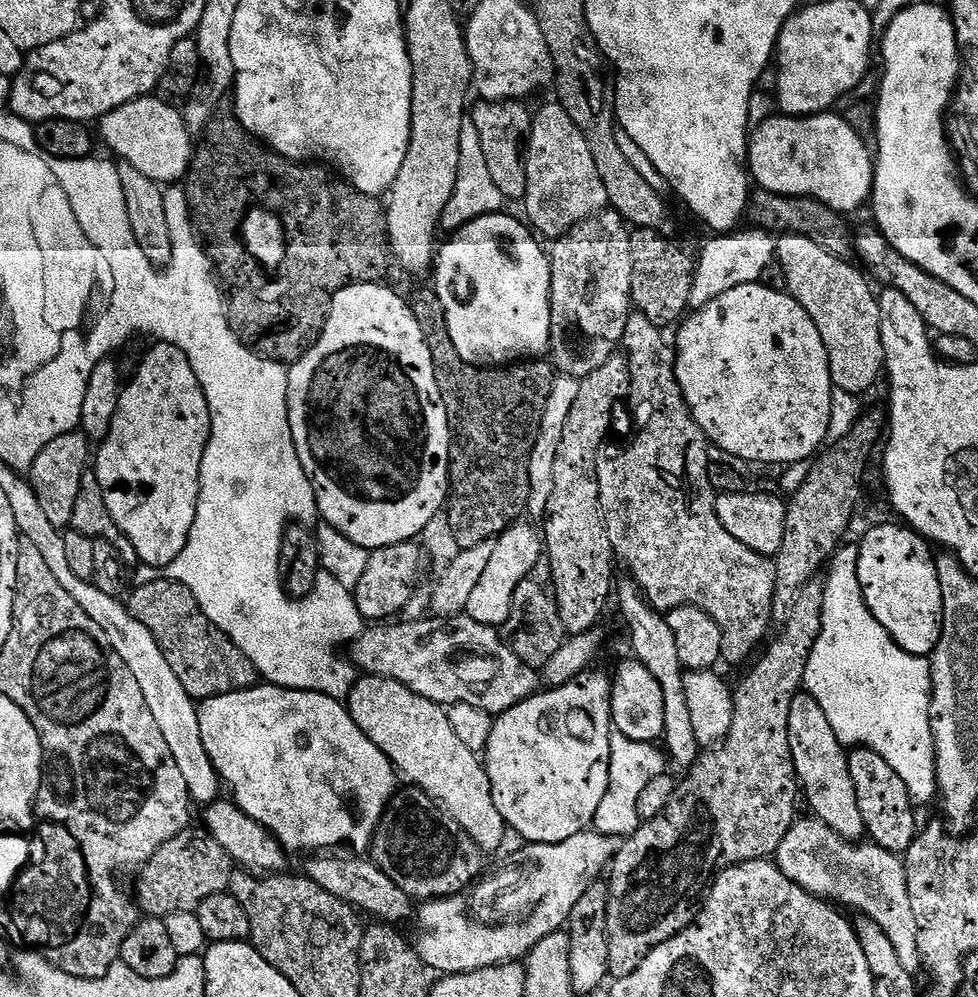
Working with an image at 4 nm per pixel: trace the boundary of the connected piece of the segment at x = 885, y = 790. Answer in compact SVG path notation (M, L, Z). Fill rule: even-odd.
M863 746L853 747L848 752L848 766L850 768L850 778L854 778L854 794L858 794L858 810L862 810L862 822L867 839L879 848L884 848L887 852L897 854L907 852L917 838L918 827L916 828L917 809L906 790L906 780L898 778L898 774L894 774L894 766L890 766L890 762L886 762L886 758L882 758L874 750Z

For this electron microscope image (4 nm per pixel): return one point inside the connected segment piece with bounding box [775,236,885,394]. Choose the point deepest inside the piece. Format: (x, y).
(837, 296)

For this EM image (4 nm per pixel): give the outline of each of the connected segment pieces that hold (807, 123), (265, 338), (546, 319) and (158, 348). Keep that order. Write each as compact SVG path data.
M773 114L766 122L751 129L748 141L746 165L757 189L779 196L809 196L841 214L856 212L869 203L876 166L874 152L869 141L863 140L848 125L843 115L821 114L818 116L785 116Z
M217 110L208 120L208 125L202 130L204 141L199 141L194 152L194 159L186 182L188 185L186 195L193 229L202 241L211 260L215 275L226 293L226 307L228 321L236 332L236 337L247 348L251 348L257 356L263 356L266 360L273 360L276 364L291 366L297 364L306 353L318 342L322 330L326 326L326 318L332 309L334 294L351 284L382 284L396 282L402 276L402 266L396 260L396 253L388 237L388 213L385 205L375 199L375 195L360 192L353 188L347 180L333 174L327 167L313 166L308 162L293 162L272 151L263 143L257 142L236 117L235 111Z
M499 211L470 222L448 238L445 244L443 241L434 257L434 291L446 314L450 342L454 342L454 350L458 350L466 363L477 366L528 362L543 357L550 348L552 261L546 248L539 244L541 241L534 235L533 229L523 219L515 220L504 215L503 211Z
M156 342L151 346L153 348L145 354L144 361L141 362L140 369L136 372L136 377L129 384L127 381L123 385L118 410L114 414L114 422L110 426L110 434L99 445L100 453L97 456L95 453L94 471L98 478L98 486L102 486L102 498L106 498L106 510L110 510L110 518L114 518L118 530L122 530L122 534L126 534L126 538L130 538L134 550L138 550L140 564L153 570L162 570L170 562L174 562L174 558L178 558L178 554L182 554L182 550L188 544L190 530L194 526L200 497L202 458L208 445L208 439L212 437L212 415L210 406L206 402L206 394L198 382L198 374L194 374L194 366L190 366L190 358L186 358L186 354L182 354L182 350L178 350L178 346L173 344Z

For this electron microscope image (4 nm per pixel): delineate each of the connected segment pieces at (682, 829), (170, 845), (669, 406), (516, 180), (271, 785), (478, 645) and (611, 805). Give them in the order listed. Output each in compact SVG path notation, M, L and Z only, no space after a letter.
M819 579L811 580L802 594L798 594L798 602L794 602L786 622L779 629L780 637L763 649L764 657L741 678L740 685L732 688L734 716L726 738L701 751L699 758L687 769L685 776L688 777L677 783L670 806L666 806L658 818L643 821L631 833L633 836L617 847L610 865L612 880L607 881L609 977L621 980L634 974L652 948L662 946L662 942L674 938L695 922L706 893L720 873L736 864L775 857L782 838L786 838L790 826L796 823L798 781L788 737L790 702L801 695L806 666L822 630L823 605L824 585Z
M192 831L179 832L173 840L166 842L156 851L150 862L146 862L143 868L139 869L135 877L137 880L134 899L137 909L145 917L163 918L170 914L195 912L199 904L210 898L210 894L228 891L234 871L232 860L207 831Z
M633 311L626 322L622 352L623 355L628 357L630 382L632 383L630 401L632 400L633 406L636 407L637 414L644 419L644 429L637 434L636 441L621 456L616 456L613 460L604 458L597 463L596 473L598 474L598 486L600 487L600 508L604 511L604 525L612 543L615 559L619 563L621 560L628 567L627 575L635 580L636 585L643 592L649 604L661 614L667 614L675 608L681 608L687 604L702 610L706 614L710 614L710 618L714 618L714 622L718 622L718 626L724 635L722 650L720 651L721 657L725 661L729 660L732 664L740 664L756 647L759 649L765 643L764 635L768 632L768 624L771 625L773 623L772 603L774 602L774 586L776 585L776 565L769 557L750 550L750 546L742 546L742 542L738 542L738 538L734 538L734 534L730 534L730 530L726 530L726 526L722 526L722 522L718 518L718 510L716 509L718 493L712 489L712 483L708 477L708 447L710 441L698 426L698 422L692 417L688 403L684 401L684 395L676 377L675 347L670 343L669 337L667 340L660 332L663 332L661 325L650 322L650 318L646 318L638 311Z
M480 100L473 103L470 108L470 119L474 122L474 127L478 129L478 138L482 141L482 154L486 154L486 166L490 169L490 178L494 178L494 186L498 186L498 190L502 190L505 201L516 202L523 201L526 194L526 162L528 161L528 139L532 137L532 118L533 113L528 112L529 105L524 102L517 102L515 100Z
M267 682L257 683L254 688L244 688L240 692L231 692L215 696L209 700L203 701L199 705L199 716L202 734L202 746L206 746L206 754L210 762L216 768L216 773L220 775L221 781L232 793L231 799L234 803L253 820L255 824L260 824L264 831L276 839L277 843L284 848L285 853L308 852L304 854L316 854L321 850L340 850L345 844L348 848L353 848L353 853L364 854L372 847L372 839L376 829L380 826L380 819L392 797L398 791L398 773L392 767L392 763L362 734L362 730L354 722L354 718L349 714L347 707L341 701L330 698L326 694L317 692L303 692L302 690L290 690L289 688L280 688L277 684Z
M467 614L427 619L408 620L405 624L376 622L365 627L364 633L350 645L351 663L361 673L402 682L402 686L414 690L414 694L422 694L422 698L430 698L430 702L435 704L478 706L478 710L486 710L493 718L509 712L537 691L537 669L524 664L522 658L514 654L512 645L505 642L503 635L496 628L486 626L482 622L474 622L474 618Z
M619 734L612 736L610 742L611 760L608 767L610 786L607 787L606 795L595 814L593 820L595 831L601 835L615 835L618 832L617 828L630 830L639 825L640 821L637 818L639 795L653 778L663 776L666 772L665 753L656 747L655 743L638 742L636 739L626 738Z

